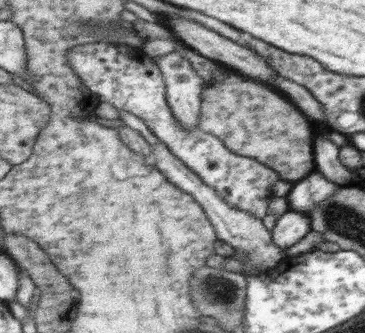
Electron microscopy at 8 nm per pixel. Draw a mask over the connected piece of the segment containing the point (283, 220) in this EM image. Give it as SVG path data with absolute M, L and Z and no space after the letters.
M288 210L277 217L277 221L269 231L272 243L280 249L294 245L302 236L310 231L309 219L303 214Z

